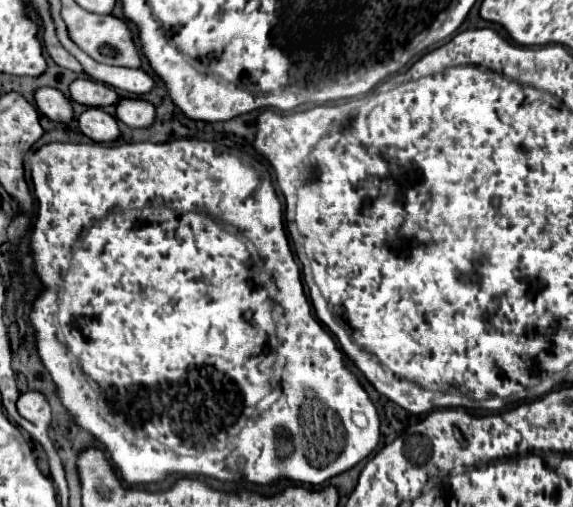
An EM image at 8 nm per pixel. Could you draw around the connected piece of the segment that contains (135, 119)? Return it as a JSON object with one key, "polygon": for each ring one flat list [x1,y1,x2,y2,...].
{"polygon":[[125,97,117,103,117,119,123,121,129,127,149,127,153,125,153,113,155,107,145,99,133,99]]}

